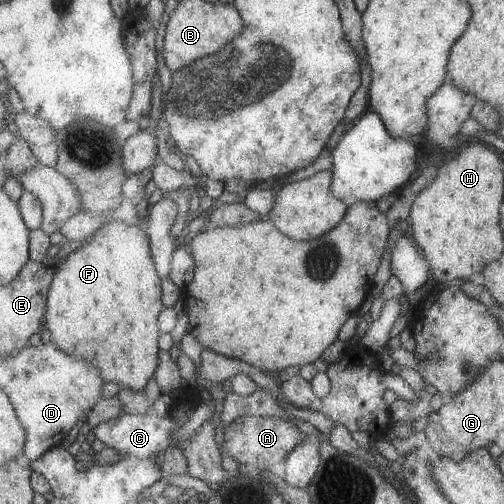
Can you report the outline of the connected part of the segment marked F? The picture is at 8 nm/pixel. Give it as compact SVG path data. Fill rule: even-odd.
M110 219L105 226L101 227L89 240L79 245L74 245L73 252L70 253L67 260L61 264L58 275L55 276L55 282L51 285L51 292L48 295L47 320L45 328L50 332L50 341L55 343L61 350L68 352L74 357L87 359L100 368L105 382L114 382L120 388L127 388L134 392L143 391L150 380L156 376L160 363L159 336L162 332L159 330L158 318L163 307L163 286L161 286L162 276L159 274L157 264L152 255L152 242L150 236L145 230L144 224L126 226L123 222Z

